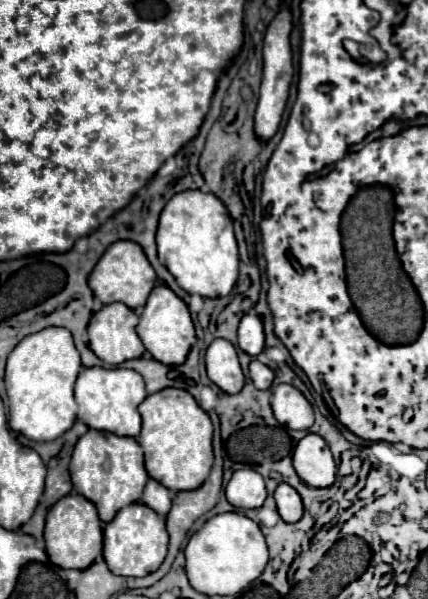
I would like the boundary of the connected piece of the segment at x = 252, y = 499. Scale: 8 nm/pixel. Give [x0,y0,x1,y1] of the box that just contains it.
[225,468,267,510]

